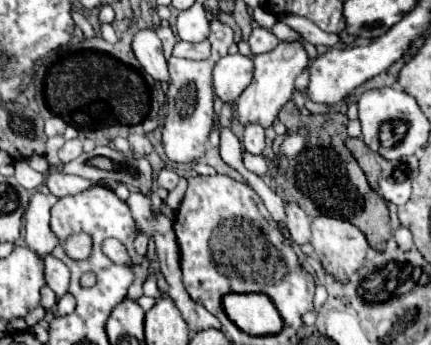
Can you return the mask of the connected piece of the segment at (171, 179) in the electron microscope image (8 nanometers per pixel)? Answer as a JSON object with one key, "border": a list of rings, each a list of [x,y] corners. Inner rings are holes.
{"border":[[[163,169],[157,177],[157,183],[159,183],[159,187],[163,187],[167,191],[173,191],[179,183],[179,175],[173,169]]]}

